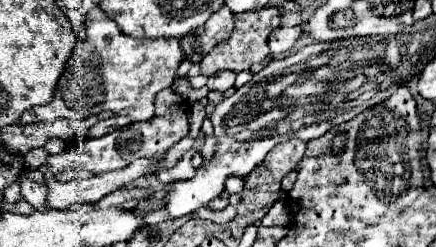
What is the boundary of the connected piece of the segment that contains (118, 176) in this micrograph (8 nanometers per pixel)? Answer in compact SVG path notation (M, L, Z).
M139 158L139 162L133 162L131 166L107 174L97 174L89 180L71 180L71 182L57 182L51 172L47 172L47 206L55 210L67 210L73 204L83 202L97 202L105 194L115 192L117 188L135 182L139 176L143 176L147 170L155 168L159 162L149 158Z

